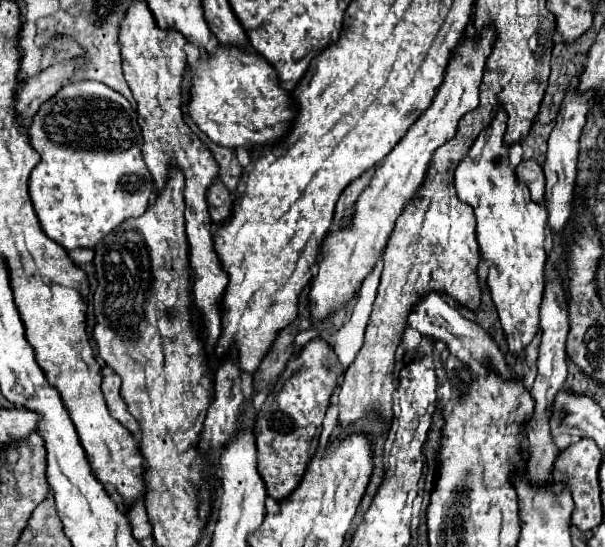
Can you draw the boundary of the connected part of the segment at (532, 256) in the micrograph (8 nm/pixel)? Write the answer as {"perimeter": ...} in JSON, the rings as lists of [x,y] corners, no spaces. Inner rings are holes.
{"perimeter":[[[499,111],[493,119],[493,123],[481,131],[481,135],[475,139],[473,147],[469,149],[469,155],[461,161],[461,165],[455,169],[455,189],[457,197],[465,203],[469,203],[475,211],[477,219],[477,243],[481,257],[489,263],[489,277],[487,287],[491,291],[491,299],[497,307],[501,327],[507,337],[507,345],[511,353],[517,353],[525,349],[533,337],[539,331],[539,309],[543,301],[543,289],[545,289],[545,225],[547,225],[547,211],[545,207],[537,205],[529,197],[529,189],[521,185],[515,177],[515,171],[509,167],[507,151],[503,147],[503,135],[507,129],[507,115],[505,111]]]}

